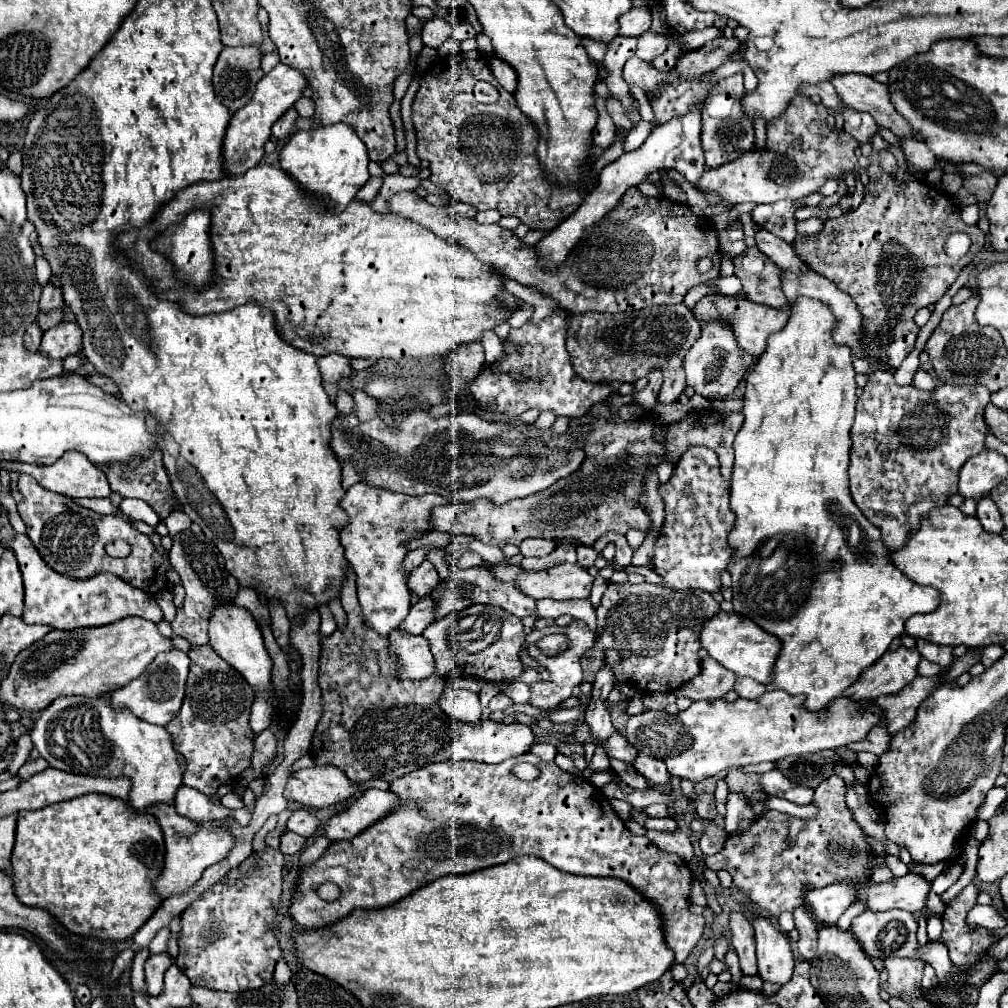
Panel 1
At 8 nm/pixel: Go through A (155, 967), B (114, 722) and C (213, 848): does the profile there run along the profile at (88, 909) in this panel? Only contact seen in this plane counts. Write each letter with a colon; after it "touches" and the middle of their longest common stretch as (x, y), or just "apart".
A: apart
B: touches (134, 809)
C: touches (164, 854)

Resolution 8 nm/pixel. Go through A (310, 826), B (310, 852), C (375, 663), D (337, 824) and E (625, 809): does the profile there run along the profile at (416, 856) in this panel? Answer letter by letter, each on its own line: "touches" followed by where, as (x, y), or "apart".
A: apart
B: touches (317, 858)
C: touches (451, 759)
D: touches (376, 821)
E: touches (616, 813)

